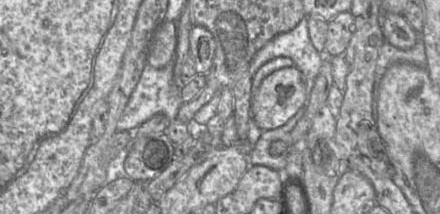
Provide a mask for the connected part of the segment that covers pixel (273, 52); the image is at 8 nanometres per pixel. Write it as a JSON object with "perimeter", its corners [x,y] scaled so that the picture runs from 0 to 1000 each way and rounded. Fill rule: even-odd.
{"perimeter":[[[700,79],[657,150],[639,154],[609,192],[573,271],[564,332],[573,346],[609,285],[632,266],[659,271],[695,388],[698,449],[730,332],[732,299],[752,262],[741,238],[723,243],[700,150]]]}

